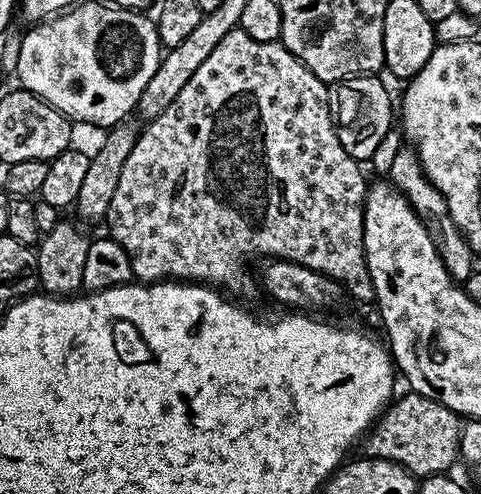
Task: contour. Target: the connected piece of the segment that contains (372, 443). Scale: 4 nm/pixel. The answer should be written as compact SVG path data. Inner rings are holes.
M411 391L405 397L397 396L376 418L371 429L363 438L363 456L390 459L417 477L438 477L449 472L448 469L460 457L461 418L450 407L442 407L426 395Z

